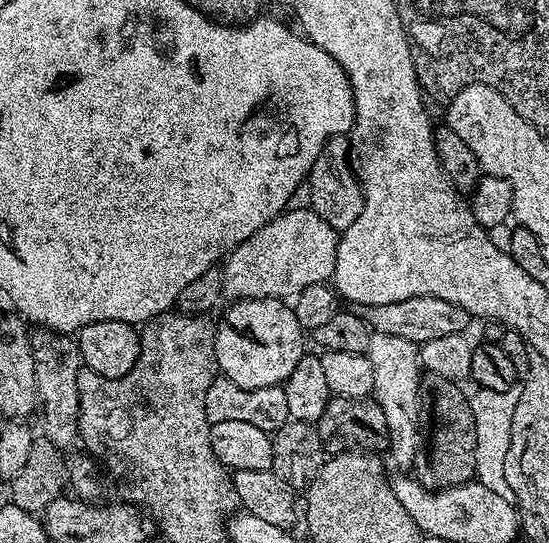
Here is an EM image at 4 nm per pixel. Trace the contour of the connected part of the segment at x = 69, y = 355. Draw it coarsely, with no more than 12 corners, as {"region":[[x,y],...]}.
{"region":[[37,329],[40,434],[56,447],[78,442],[77,374],[72,334]]}

